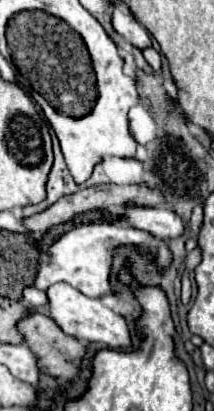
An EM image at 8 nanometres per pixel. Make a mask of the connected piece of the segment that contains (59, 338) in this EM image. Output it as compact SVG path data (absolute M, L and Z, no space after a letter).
M32 312L32 316L24 318L18 322L18 330L22 332L26 344L30 346L30 350L40 358L40 370L48 376L62 376L64 380L72 382L78 380L80 376L80 360L86 354L86 346L82 342L78 342L74 336L62 332L62 328L58 328L58 324L54 324L52 318L48 318L42 312Z

